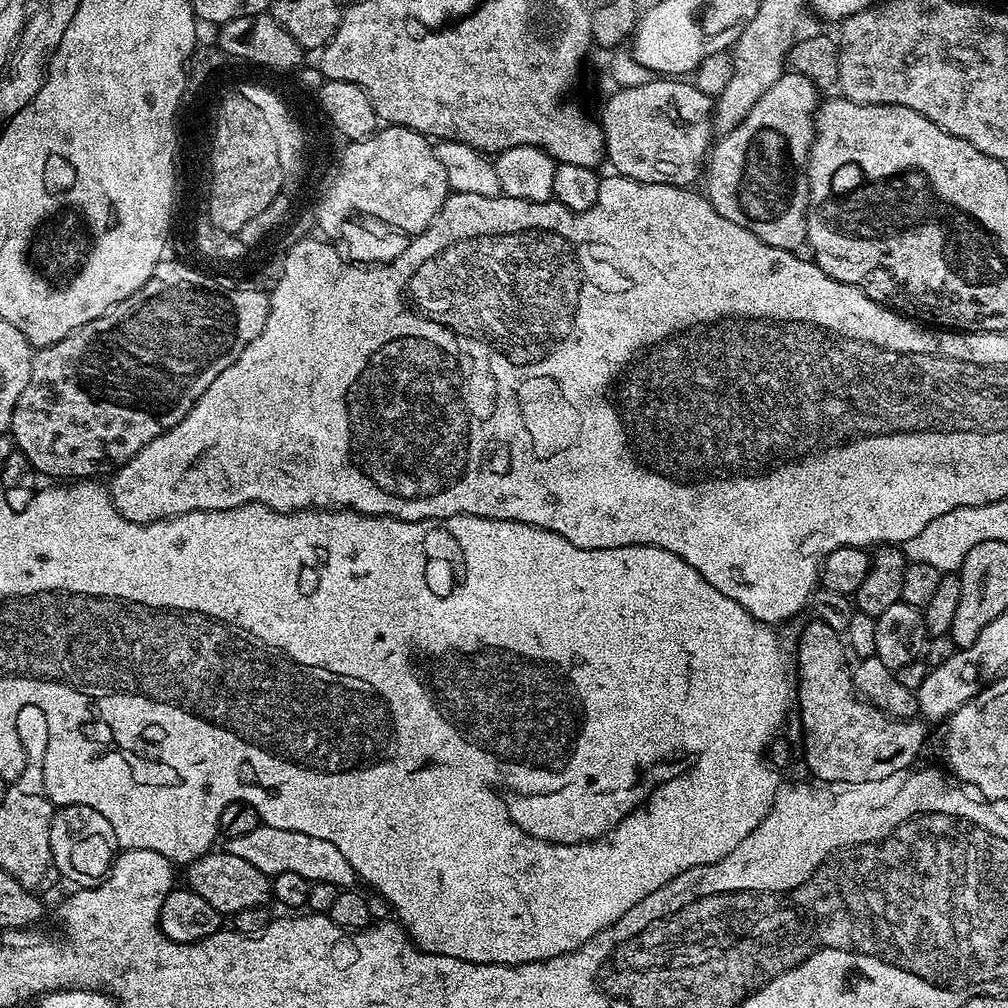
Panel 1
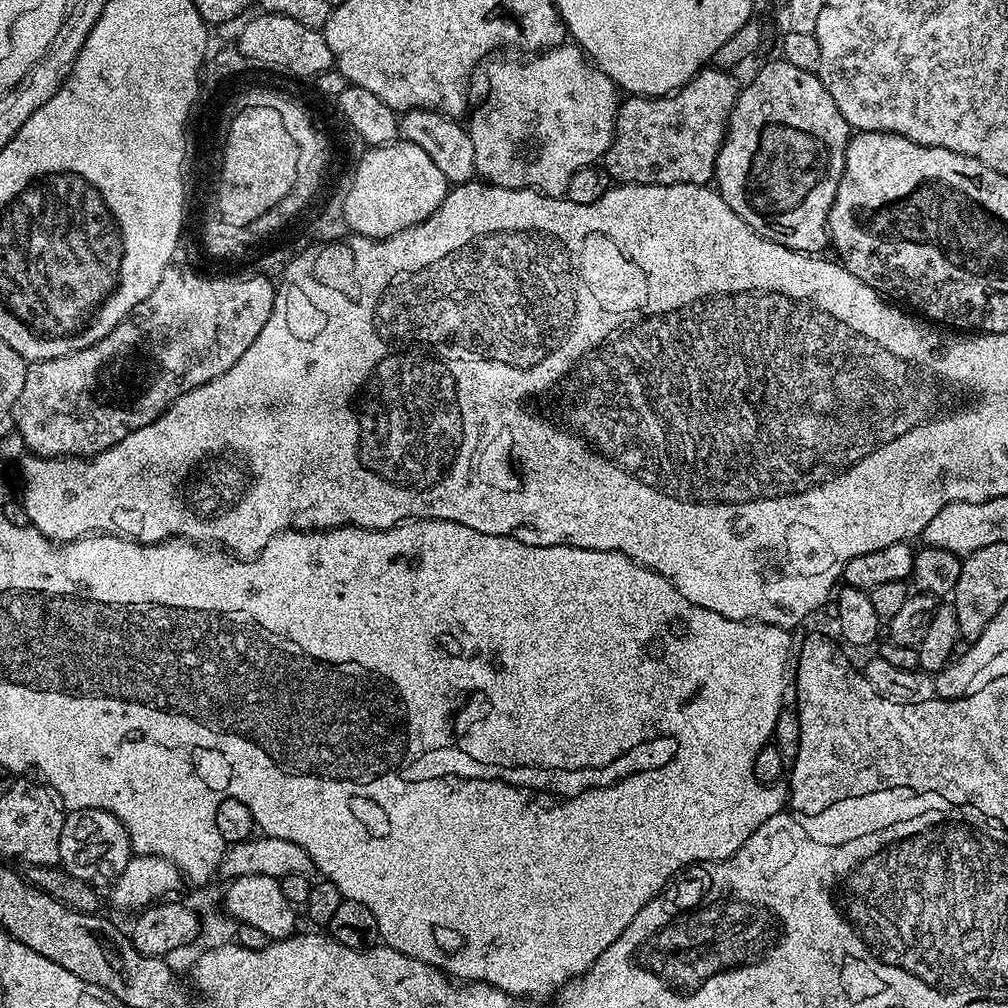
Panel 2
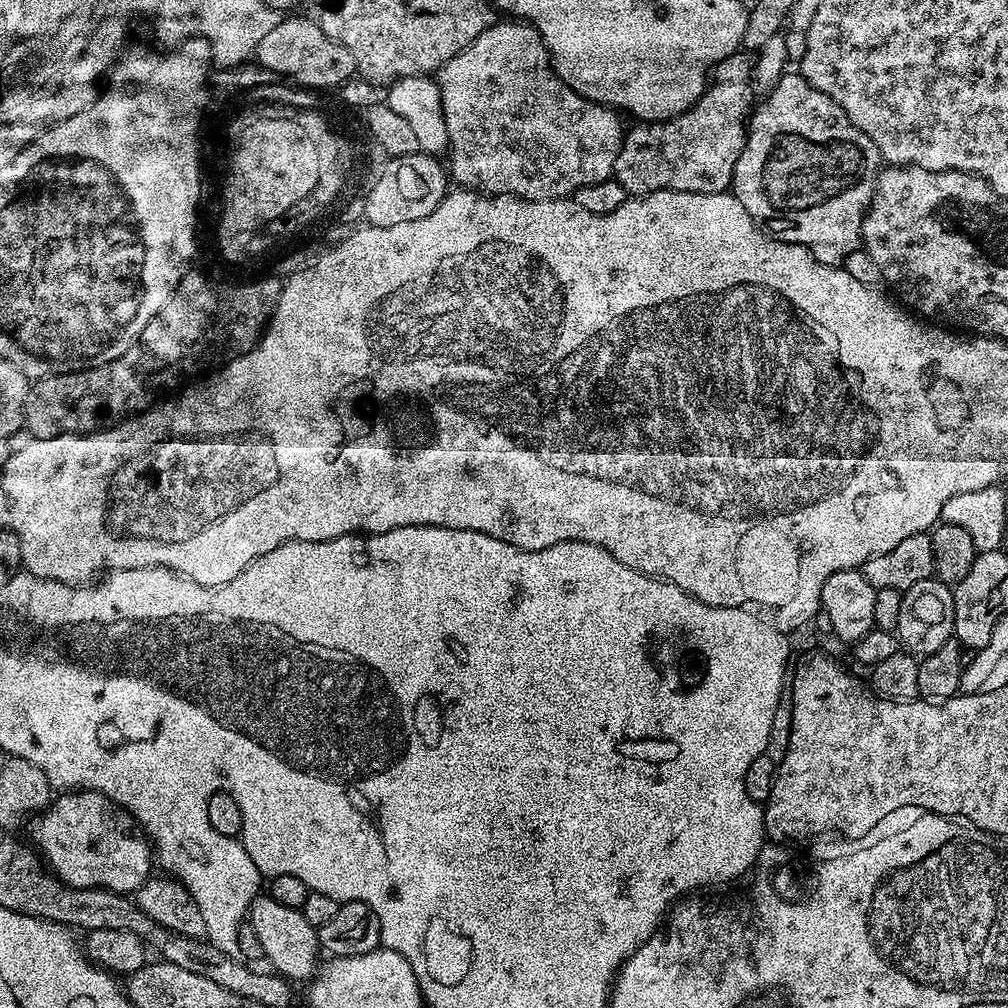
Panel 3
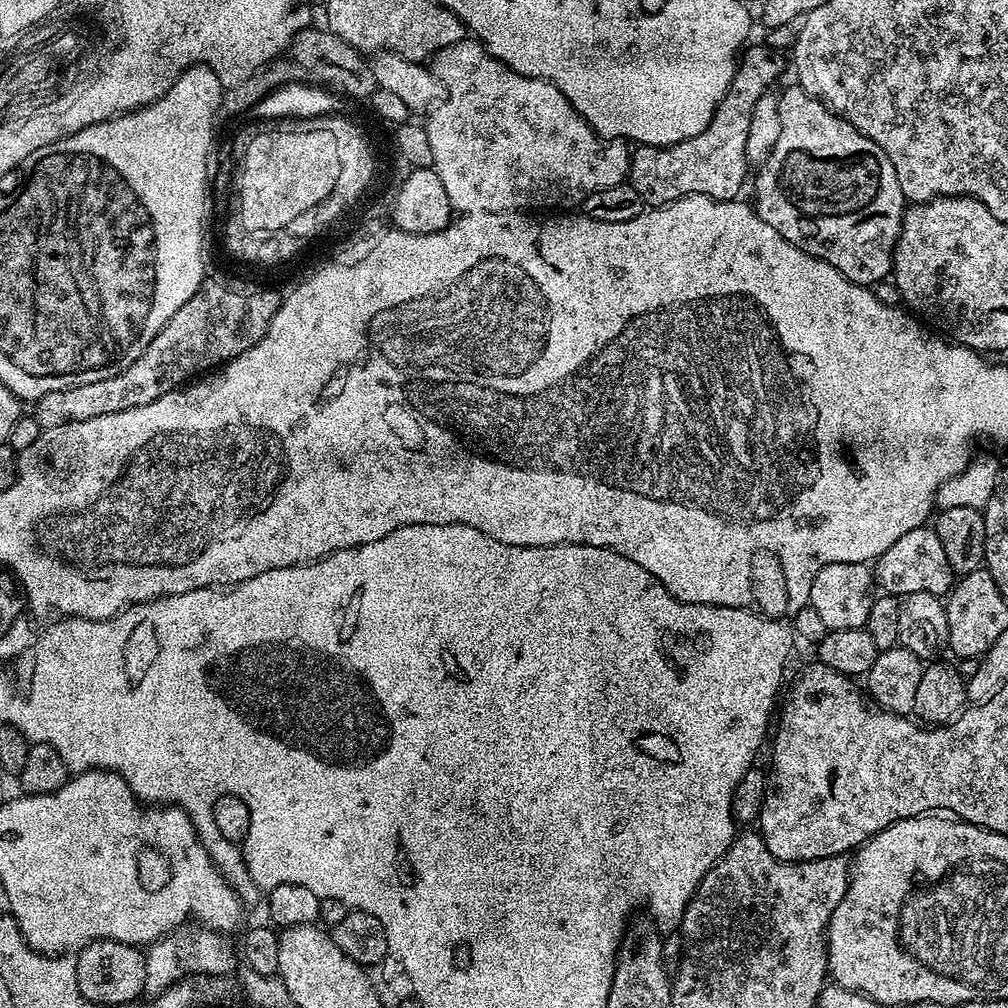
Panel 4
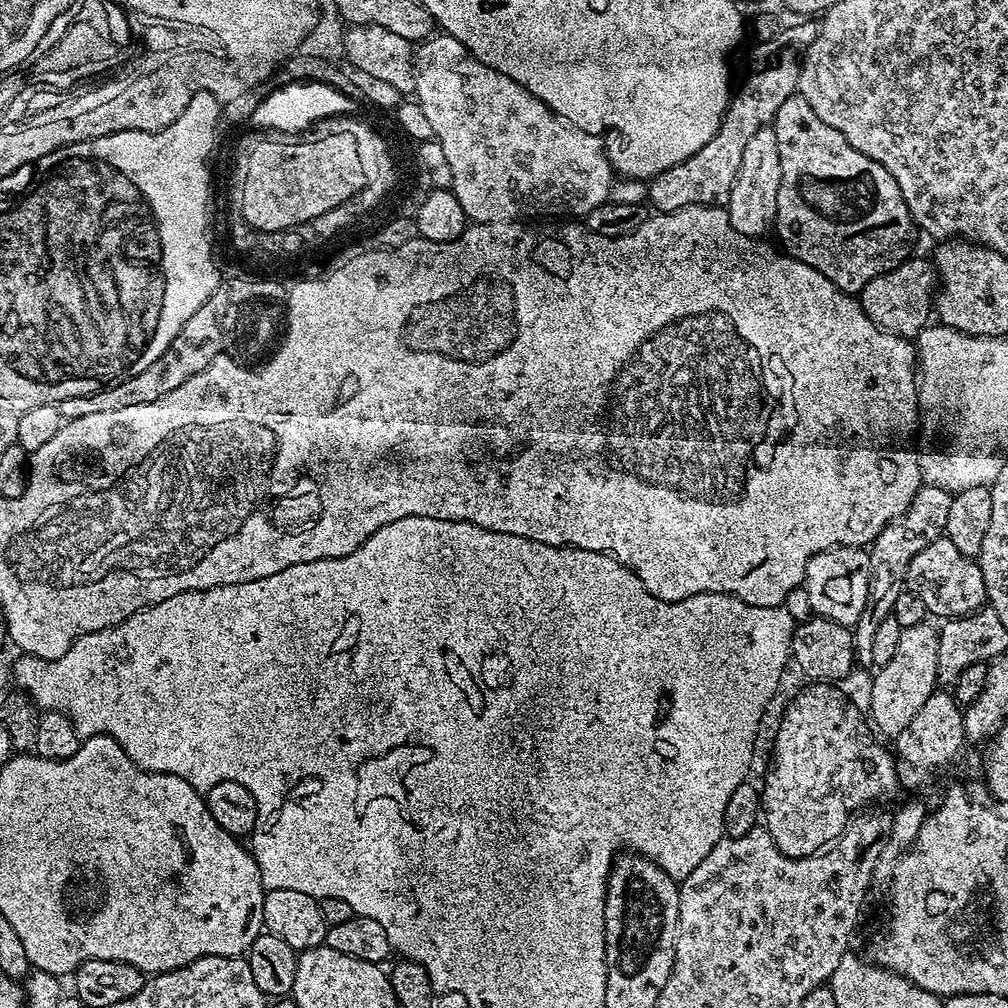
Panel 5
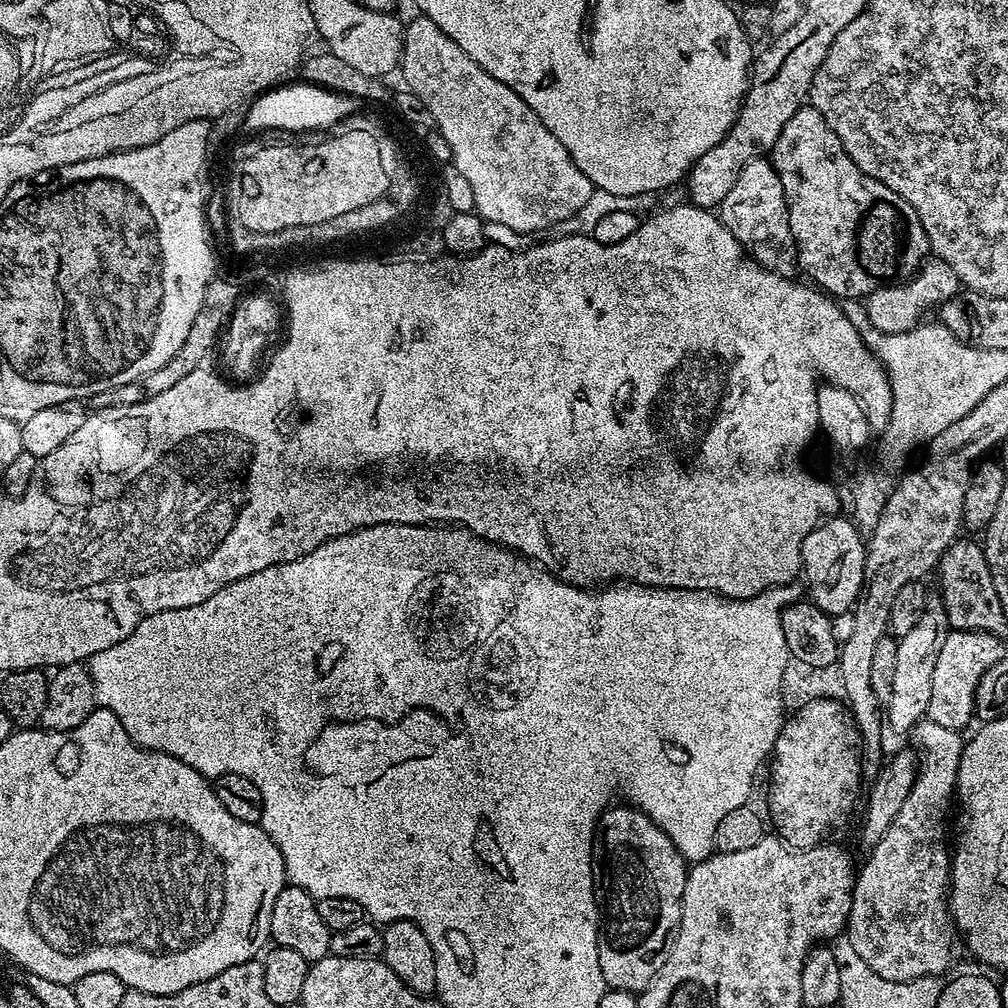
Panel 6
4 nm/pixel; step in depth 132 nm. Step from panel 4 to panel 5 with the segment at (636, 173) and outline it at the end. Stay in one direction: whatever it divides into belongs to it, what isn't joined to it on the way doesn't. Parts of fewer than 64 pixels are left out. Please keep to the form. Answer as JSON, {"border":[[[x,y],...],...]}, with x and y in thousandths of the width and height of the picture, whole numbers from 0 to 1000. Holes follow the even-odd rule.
{"border":[[[798,18],[790,23],[794,24],[775,27],[774,33],[764,38],[764,42],[749,45],[750,49],[742,60],[742,72],[734,88],[731,91],[729,88],[723,98],[722,108],[718,111],[708,137],[704,137],[704,141],[700,141],[692,153],[681,157],[681,161],[673,161],[673,165],[665,165],[665,169],[647,176],[643,183],[643,198],[652,211],[668,210],[674,206],[683,206],[686,202],[721,203],[740,141],[744,141],[749,130],[769,120],[772,105],[776,105],[780,97],[791,94],[794,62],[798,59],[798,51],[808,42],[812,24],[806,18]]]}

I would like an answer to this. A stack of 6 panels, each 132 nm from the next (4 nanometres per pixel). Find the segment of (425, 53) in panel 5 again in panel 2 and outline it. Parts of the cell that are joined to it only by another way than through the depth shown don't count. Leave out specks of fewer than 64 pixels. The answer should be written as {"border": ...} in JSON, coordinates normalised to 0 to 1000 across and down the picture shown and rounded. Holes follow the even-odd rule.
{"border":[[[567,42],[520,59],[524,60],[500,60],[489,69],[484,79],[484,96],[480,103],[473,107],[471,104],[463,116],[472,169],[477,180],[493,183],[495,187],[525,187],[539,194],[559,195],[565,177],[569,177],[573,169],[598,160],[602,153],[611,131],[613,88],[610,81]]]}

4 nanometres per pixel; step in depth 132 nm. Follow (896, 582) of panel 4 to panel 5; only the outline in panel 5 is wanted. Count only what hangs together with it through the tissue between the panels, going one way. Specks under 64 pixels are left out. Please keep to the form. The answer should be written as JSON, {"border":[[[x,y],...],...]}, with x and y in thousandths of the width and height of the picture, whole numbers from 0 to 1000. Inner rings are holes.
{"border":[[[934,534],[919,542],[919,546],[907,550],[901,563],[900,586],[911,589],[926,612],[943,613],[960,611],[977,602],[980,590],[978,577],[974,577],[974,565],[965,553],[954,550],[947,544],[946,538]]]}

